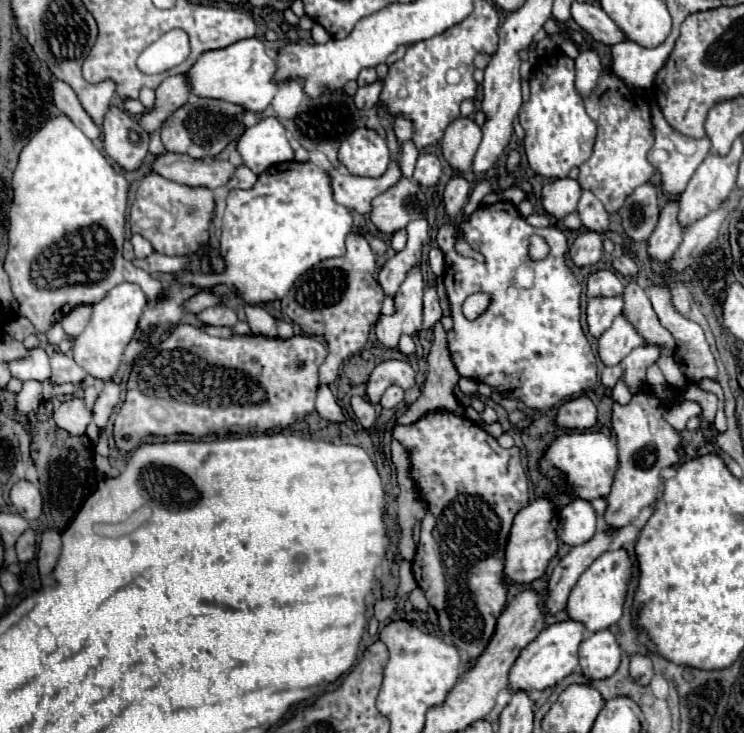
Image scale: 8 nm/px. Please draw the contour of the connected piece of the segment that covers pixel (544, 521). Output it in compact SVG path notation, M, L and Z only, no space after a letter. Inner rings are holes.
M536 498L532 504L524 506L510 528L508 548L506 548L506 560L504 560L504 578L514 584L530 584L544 576L548 562L556 556L558 550L558 518L554 504L546 498Z

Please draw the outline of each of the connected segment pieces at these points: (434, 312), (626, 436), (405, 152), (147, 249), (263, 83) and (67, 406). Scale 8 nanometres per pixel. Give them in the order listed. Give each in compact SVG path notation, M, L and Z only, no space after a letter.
M428 288L424 292L424 328L432 328L442 318L440 298L436 294L436 288Z
M640 392L632 398L630 404L614 404L612 428L618 438L618 470L616 480L612 482L612 492L608 494L608 508L604 512L606 524L612 528L628 526L642 508L654 504L660 486L660 470L678 462L678 432L662 418L666 404L662 404L652 392Z
M412 140L404 142L404 144L402 144L402 156L400 156L400 170L402 170L402 174L404 174L406 178L412 178L416 158L418 158L418 150L416 150L416 146L412 144Z
M132 234L130 242L132 242L132 246L134 246L136 258L148 258L148 256L154 252L152 246L150 246L150 242L148 242L146 238L142 238L140 234Z
M258 38L238 40L228 48L218 48L216 52L204 52L198 56L196 64L186 72L190 74L190 92L198 98L228 100L230 104L240 104L248 112L264 112L278 92L278 84L272 80L276 72L276 62L266 54L264 44Z
M72 398L54 412L54 420L56 420L58 428L62 428L74 436L82 436L92 418L90 418L90 412L84 408L84 402L80 398Z

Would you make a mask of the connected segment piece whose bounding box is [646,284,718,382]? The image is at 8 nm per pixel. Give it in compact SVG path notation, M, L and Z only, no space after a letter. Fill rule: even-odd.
M662 284L662 286L654 286L654 288L648 288L648 298L652 302L652 308L660 320L660 324L664 328L668 328L668 332L674 336L676 340L676 352L674 352L674 358L676 358L676 364L680 370L684 370L684 376L688 376L688 382L700 382L702 378L710 378L710 380L716 380L718 376L718 368L716 368L716 362L714 362L714 356L710 352L710 346L704 338L704 332L702 328L684 318L682 314L678 314L670 302L670 286L668 284Z

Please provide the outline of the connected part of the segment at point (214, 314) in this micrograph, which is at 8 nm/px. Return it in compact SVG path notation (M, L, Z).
M222 304L198 312L196 318L198 318L202 324L208 324L208 326L234 326L234 324L238 322L234 310L228 308L228 306L222 306Z

